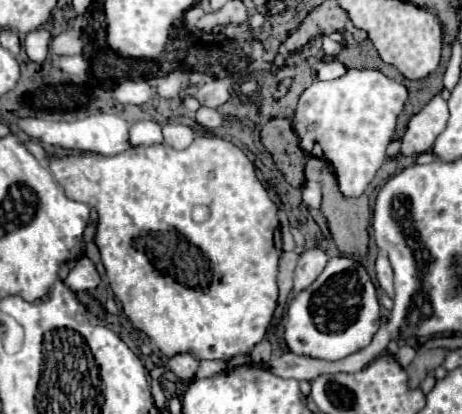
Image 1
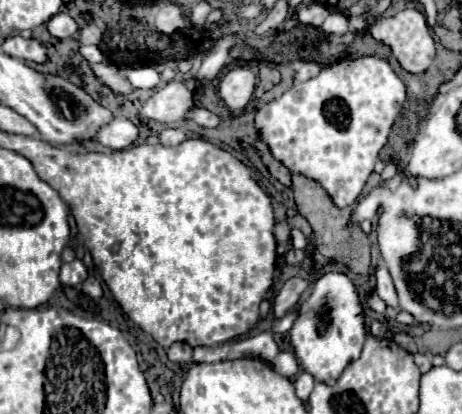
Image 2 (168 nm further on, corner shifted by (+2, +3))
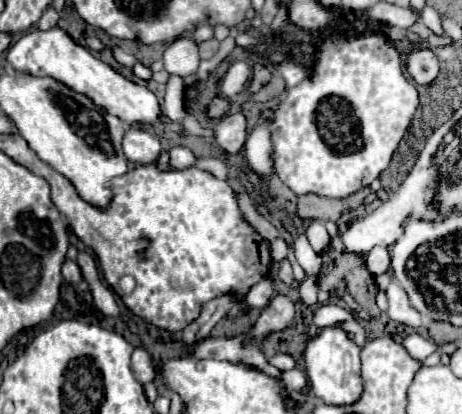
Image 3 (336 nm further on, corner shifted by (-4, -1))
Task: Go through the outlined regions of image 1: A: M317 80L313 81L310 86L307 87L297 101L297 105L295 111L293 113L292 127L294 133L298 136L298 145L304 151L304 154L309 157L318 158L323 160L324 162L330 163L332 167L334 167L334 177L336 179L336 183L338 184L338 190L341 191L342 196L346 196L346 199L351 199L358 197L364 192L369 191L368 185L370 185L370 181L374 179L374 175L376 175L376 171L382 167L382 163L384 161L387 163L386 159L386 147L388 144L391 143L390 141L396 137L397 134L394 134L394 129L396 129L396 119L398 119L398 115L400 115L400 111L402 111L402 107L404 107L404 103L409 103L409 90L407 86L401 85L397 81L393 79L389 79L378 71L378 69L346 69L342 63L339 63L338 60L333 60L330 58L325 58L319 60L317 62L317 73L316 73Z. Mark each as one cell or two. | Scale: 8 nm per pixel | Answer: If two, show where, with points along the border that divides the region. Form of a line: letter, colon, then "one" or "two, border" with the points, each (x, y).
A: two, border (347, 69), (343, 74), (335, 78), (317, 80)

